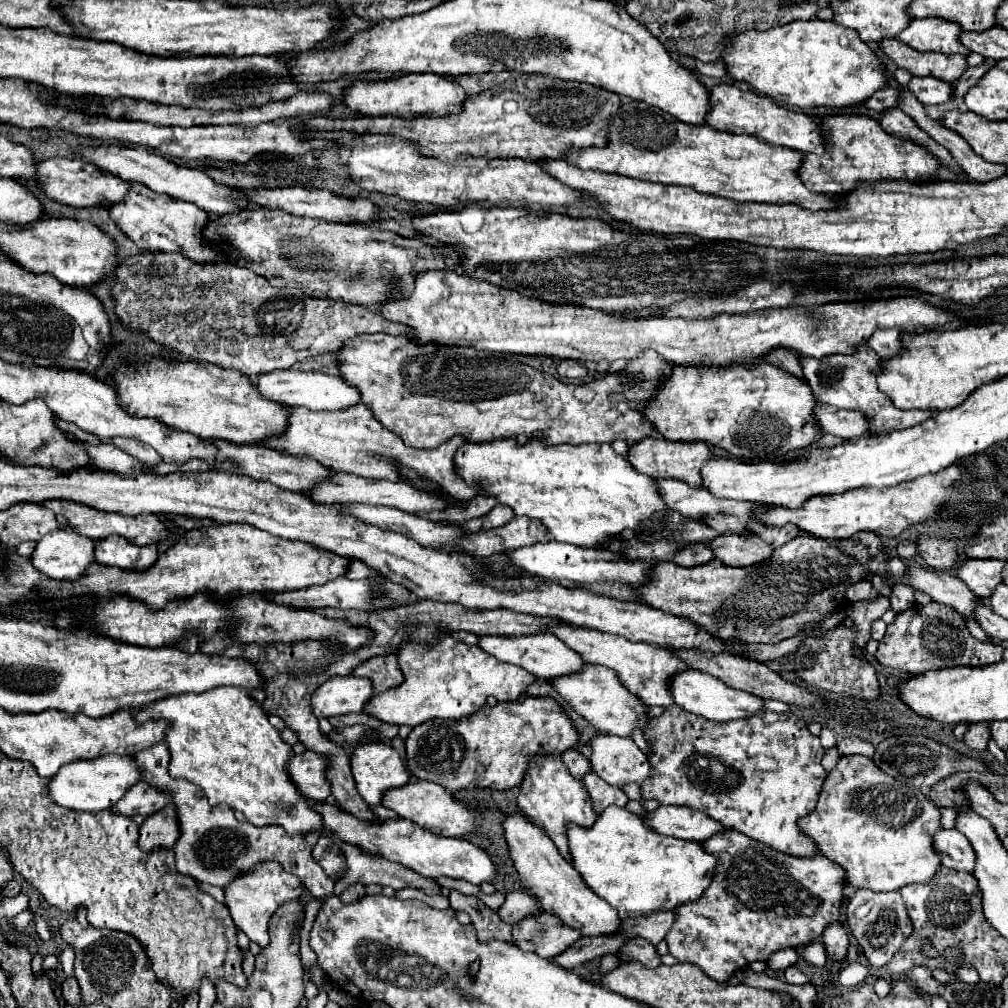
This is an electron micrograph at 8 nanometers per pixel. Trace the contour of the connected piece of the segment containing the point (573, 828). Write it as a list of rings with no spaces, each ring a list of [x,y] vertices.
[[[608,806],[594,828],[570,824],[568,840],[574,868],[600,898],[616,906],[622,920],[674,910],[680,904],[698,900],[710,886],[718,862],[700,842],[662,836],[646,826],[638,814],[620,806]]]

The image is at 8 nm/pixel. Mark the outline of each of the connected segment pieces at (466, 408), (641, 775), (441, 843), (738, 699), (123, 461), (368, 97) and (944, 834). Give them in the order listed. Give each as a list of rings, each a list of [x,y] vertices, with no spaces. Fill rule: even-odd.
[[[368,334],[356,336],[346,342],[346,348],[338,352],[342,378],[362,392],[362,402],[374,412],[374,416],[396,432],[408,446],[414,448],[438,448],[456,434],[462,434],[470,442],[490,442],[496,438],[516,438],[524,444],[530,436],[546,436],[548,444],[590,444],[590,442],[614,442],[626,440],[634,444],[652,434],[652,426],[642,420],[642,402],[654,394],[660,376],[672,372],[672,364],[662,360],[656,352],[644,352],[640,358],[630,360],[618,374],[608,374],[590,384],[564,384],[552,374],[540,372],[512,356],[494,356],[478,352],[476,348],[458,348],[448,344],[424,344],[418,346],[408,336]]]
[[[600,734],[592,740],[590,748],[592,770],[608,784],[622,788],[624,784],[642,784],[650,778],[652,766],[648,756],[634,744],[632,738]]]
[[[310,802],[310,806],[322,814],[324,828],[334,832],[340,840],[356,844],[364,852],[380,854],[386,860],[412,868],[422,876],[462,878],[476,886],[480,886],[482,882],[494,882],[498,876],[496,866],[490,860],[490,856],[486,854],[486,850],[468,840],[434,836],[434,832],[426,832],[426,828],[422,830],[422,828],[418,828],[418,824],[412,824],[412,820],[406,820],[406,818],[396,818],[396,820],[386,820],[386,822],[364,822],[364,820],[358,820],[358,818],[346,814],[344,810],[328,806],[328,804]]]
[[[684,670],[680,674],[676,674],[676,678],[672,680],[672,694],[674,694],[674,704],[682,706],[684,710],[704,716],[708,720],[738,720],[738,718],[750,718],[756,716],[758,712],[764,712],[764,700],[756,698],[754,694],[742,692],[742,690],[734,690],[730,686],[726,686],[722,680],[698,672],[698,670]]]
[[[112,442],[102,444],[102,446],[90,446],[90,444],[86,444],[86,446],[88,446],[90,456],[94,456],[98,470],[128,474],[128,472],[134,472],[134,468],[140,468],[138,458],[132,458],[130,454],[122,452]]]
[[[402,74],[398,78],[364,82],[356,80],[344,90],[344,106],[362,116],[398,116],[398,118],[418,118],[418,116],[444,116],[458,112],[466,92],[446,76],[438,74]]]
[[[940,830],[934,836],[934,848],[942,856],[942,866],[958,872],[974,872],[974,848],[958,830]]]

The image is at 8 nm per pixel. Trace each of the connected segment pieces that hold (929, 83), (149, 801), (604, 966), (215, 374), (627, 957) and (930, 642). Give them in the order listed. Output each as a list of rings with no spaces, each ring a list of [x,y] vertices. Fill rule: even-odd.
[[[912,78],[908,88],[922,104],[940,104],[948,102],[954,96],[952,84],[934,78]]]
[[[140,780],[138,784],[134,784],[134,788],[130,788],[130,792],[126,792],[126,796],[122,796],[122,800],[118,800],[114,812],[124,816],[136,816],[136,814],[150,816],[160,808],[164,808],[168,802],[170,792],[158,792],[158,788],[146,784],[146,780]]]
[[[606,954],[600,958],[600,974],[612,972],[616,966],[620,966],[620,958],[616,954]]]
[[[150,360],[146,366],[134,368],[118,368],[114,374],[116,390],[118,390],[118,404],[136,416],[150,416],[166,426],[176,430],[190,432],[204,440],[226,440],[234,444],[250,444],[260,446],[262,440],[270,440],[274,432],[282,432],[286,428],[286,414],[290,416],[290,408],[286,404],[278,404],[272,400],[264,400],[254,388],[254,384],[236,370],[224,370],[208,362],[164,362],[164,360]]]
[[[630,940],[630,944],[622,946],[620,958],[622,958],[624,962],[638,960],[638,962],[642,962],[646,968],[658,968],[658,966],[662,964],[662,958],[660,958],[656,946],[650,944],[648,940]]]
[[[930,602],[926,606],[914,604],[912,608],[896,614],[894,622],[888,624],[884,640],[878,642],[878,650],[876,650],[874,656],[886,668],[904,670],[904,672],[910,672],[910,674],[918,676],[918,674],[924,674],[928,670],[940,670],[940,668],[950,668],[950,666],[988,666],[988,664],[1000,662],[1002,660],[1002,646],[1000,644],[992,644],[992,642],[976,640],[968,632],[964,618],[954,608],[950,608],[946,604]]]

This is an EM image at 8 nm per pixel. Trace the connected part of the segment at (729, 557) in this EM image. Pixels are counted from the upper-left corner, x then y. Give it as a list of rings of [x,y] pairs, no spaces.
[[[722,534],[722,536],[716,536],[710,546],[718,560],[722,560],[724,564],[742,566],[742,568],[760,564],[760,562],[768,560],[774,552],[768,548],[768,544],[762,538],[758,538],[754,534],[750,534],[750,536]]]

